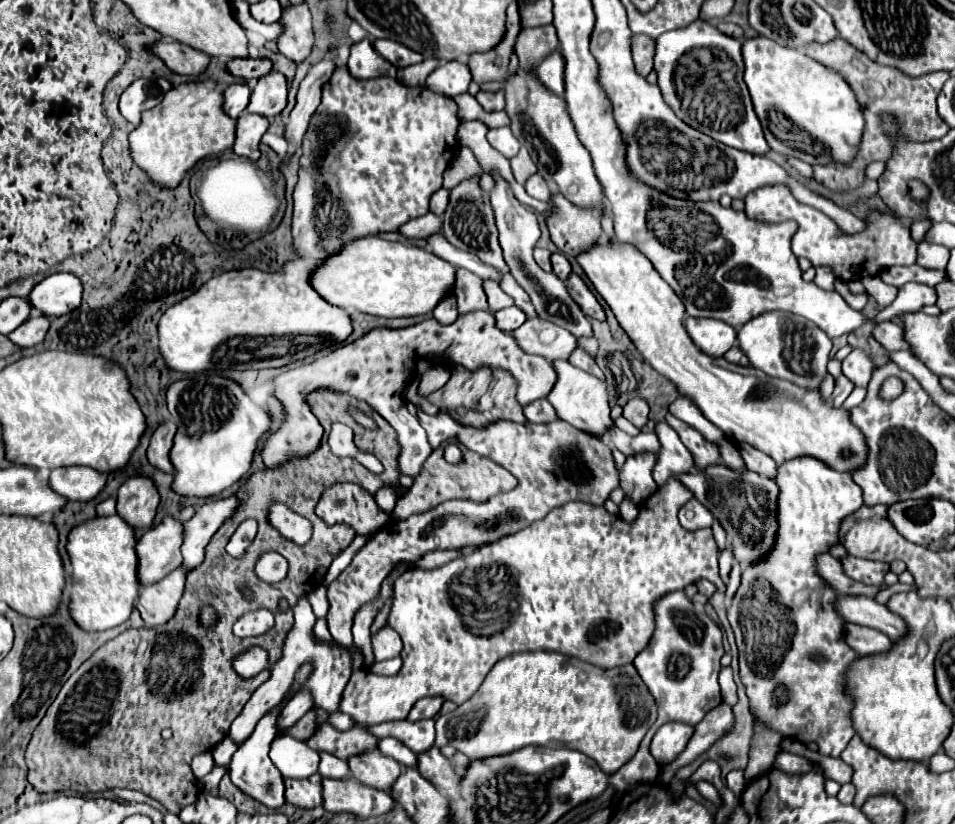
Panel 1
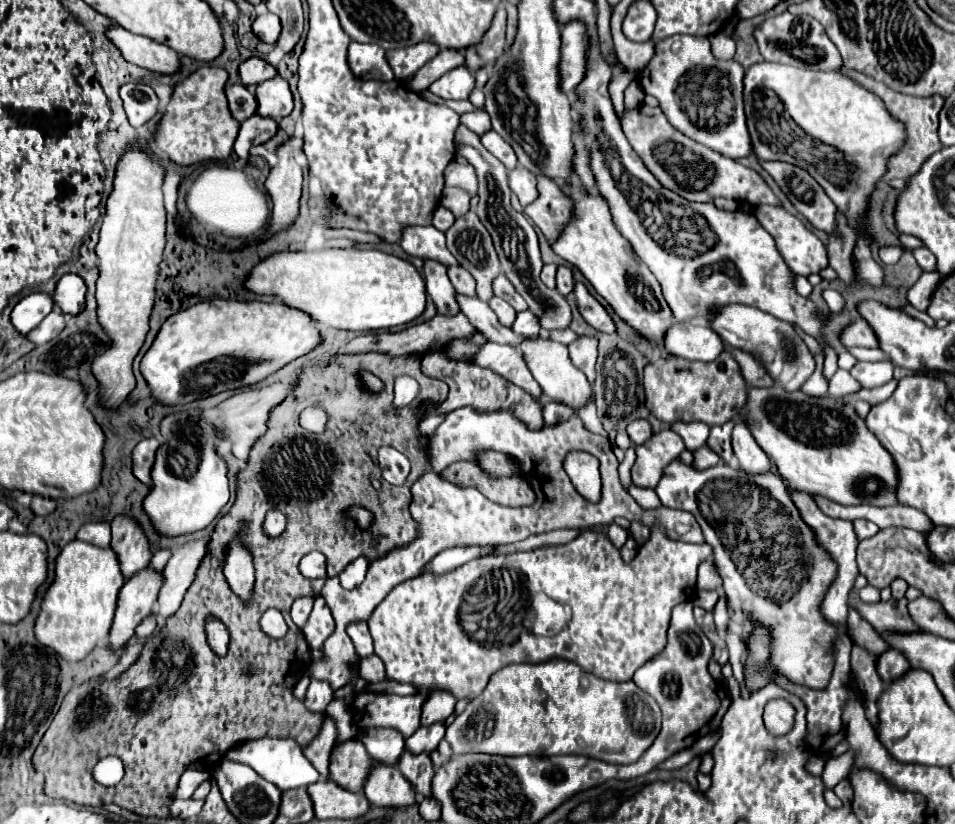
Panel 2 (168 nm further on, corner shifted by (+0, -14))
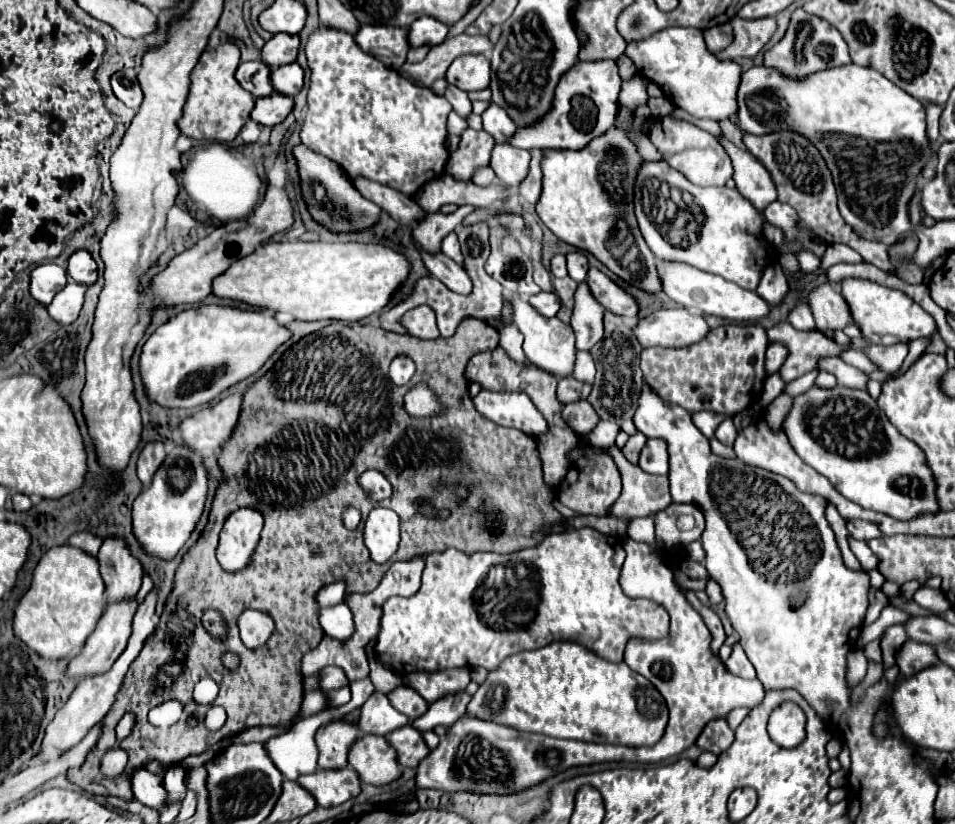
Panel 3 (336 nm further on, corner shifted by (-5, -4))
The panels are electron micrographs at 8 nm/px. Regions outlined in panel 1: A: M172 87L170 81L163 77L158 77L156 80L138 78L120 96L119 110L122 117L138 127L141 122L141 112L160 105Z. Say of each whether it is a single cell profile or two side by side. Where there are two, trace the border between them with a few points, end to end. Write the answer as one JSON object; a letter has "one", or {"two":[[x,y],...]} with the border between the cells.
{"A":"one"}

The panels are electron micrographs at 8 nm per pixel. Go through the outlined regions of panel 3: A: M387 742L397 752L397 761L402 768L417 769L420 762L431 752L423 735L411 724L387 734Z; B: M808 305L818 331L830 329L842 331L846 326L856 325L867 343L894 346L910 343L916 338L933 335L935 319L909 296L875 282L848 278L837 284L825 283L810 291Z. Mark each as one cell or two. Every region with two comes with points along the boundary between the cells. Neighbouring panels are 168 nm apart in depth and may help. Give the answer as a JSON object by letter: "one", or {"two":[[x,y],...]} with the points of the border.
{"A":"one","B":{"two":[[838,285],[842,297],[848,304],[852,320],[856,324]]}}

